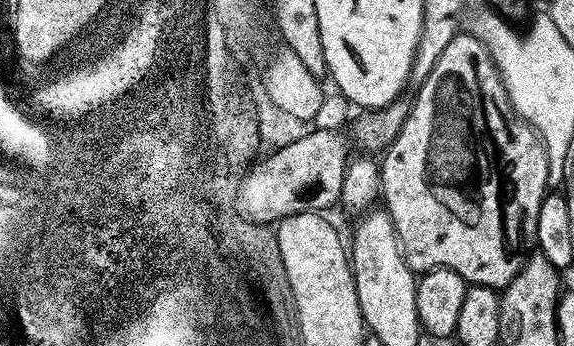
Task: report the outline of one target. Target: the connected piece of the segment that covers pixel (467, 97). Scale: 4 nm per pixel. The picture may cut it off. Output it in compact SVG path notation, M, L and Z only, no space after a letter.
M478 42L472 45L472 48L456 47L454 50L448 50L435 65L435 69L418 85L419 93L415 96L415 104L413 100L407 120L386 149L387 157L382 157L381 160L381 200L382 203L387 203L384 204L385 210L391 215L395 236L403 250L405 262L412 272L422 274L432 272L435 268L448 268L461 274L461 278L466 280L468 285L502 290L509 286L509 282L513 282L513 278L517 278L517 274L524 266L523 244L527 248L536 247L537 216L541 214L541 204L549 191L547 179L552 179L553 173L549 166L547 147L543 145L539 133L515 113L503 79L499 77L499 69L491 60L487 47Z

